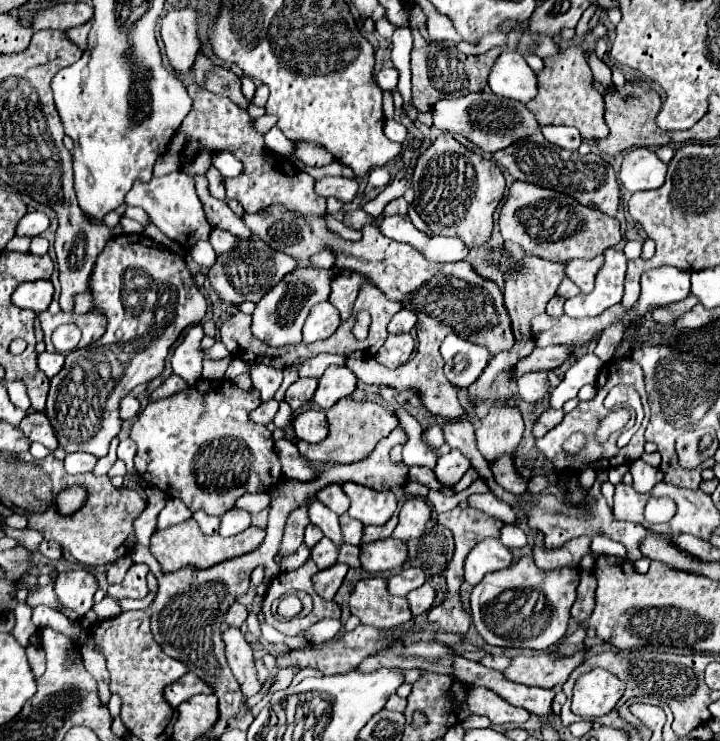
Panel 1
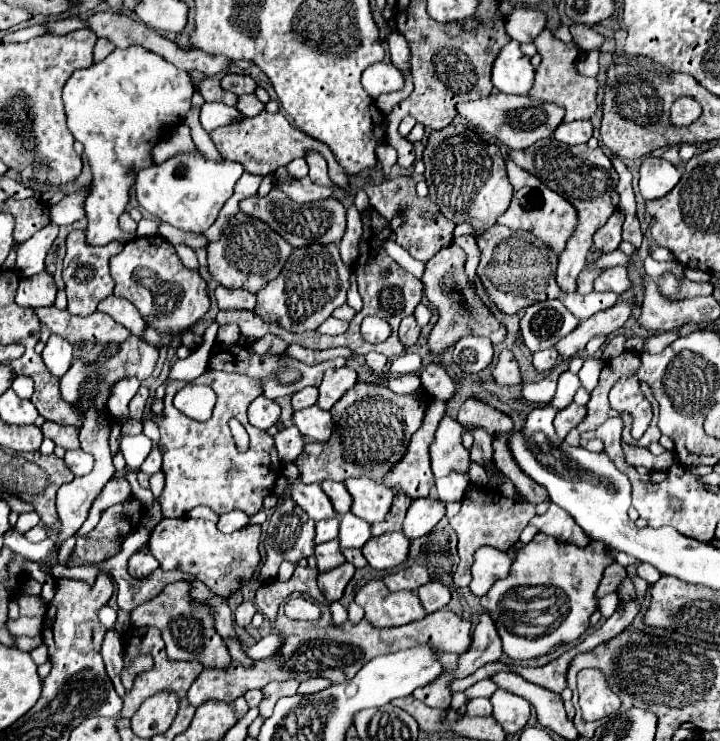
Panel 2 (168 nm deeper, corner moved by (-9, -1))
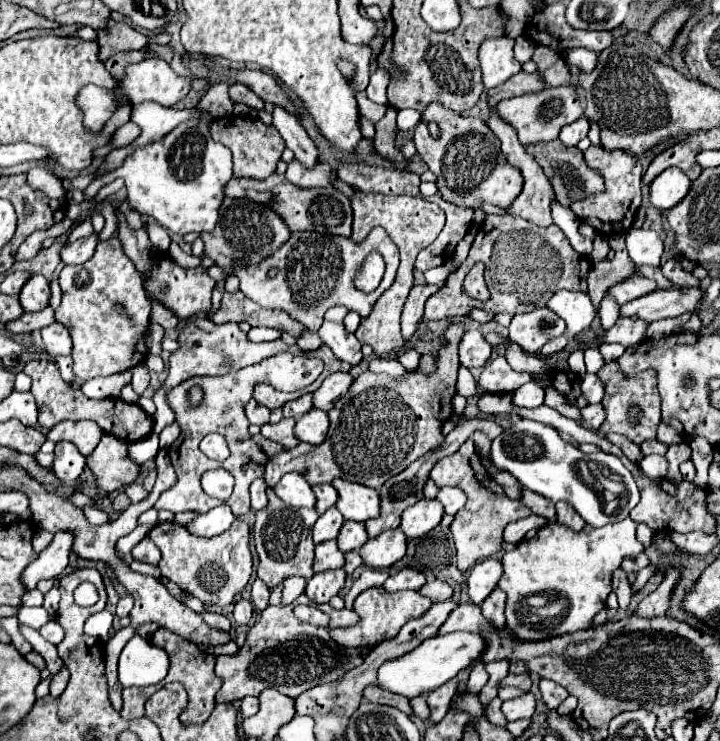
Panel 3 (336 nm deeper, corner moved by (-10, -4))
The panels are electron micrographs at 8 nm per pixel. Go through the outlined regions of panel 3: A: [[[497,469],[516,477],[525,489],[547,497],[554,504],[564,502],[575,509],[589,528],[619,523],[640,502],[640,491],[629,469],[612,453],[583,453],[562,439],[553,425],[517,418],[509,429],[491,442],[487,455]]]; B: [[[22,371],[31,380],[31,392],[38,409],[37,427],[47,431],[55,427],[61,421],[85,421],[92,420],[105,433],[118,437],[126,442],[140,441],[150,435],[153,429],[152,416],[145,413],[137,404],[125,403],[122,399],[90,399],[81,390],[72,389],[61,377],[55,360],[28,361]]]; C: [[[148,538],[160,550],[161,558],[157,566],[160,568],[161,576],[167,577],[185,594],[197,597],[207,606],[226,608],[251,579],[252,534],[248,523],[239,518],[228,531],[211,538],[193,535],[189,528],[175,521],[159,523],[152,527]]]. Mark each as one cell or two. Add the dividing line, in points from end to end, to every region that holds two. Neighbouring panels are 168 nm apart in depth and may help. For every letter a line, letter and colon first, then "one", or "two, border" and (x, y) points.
A: one
B: one
C: one

